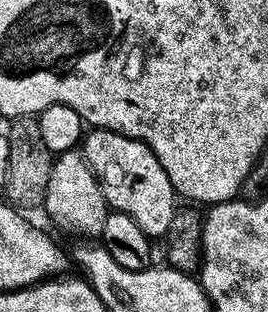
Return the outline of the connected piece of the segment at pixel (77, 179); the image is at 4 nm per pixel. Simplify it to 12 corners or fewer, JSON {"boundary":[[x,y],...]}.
{"boundary":[[75,149],[55,158],[44,211],[70,235],[101,237],[100,181]]}

